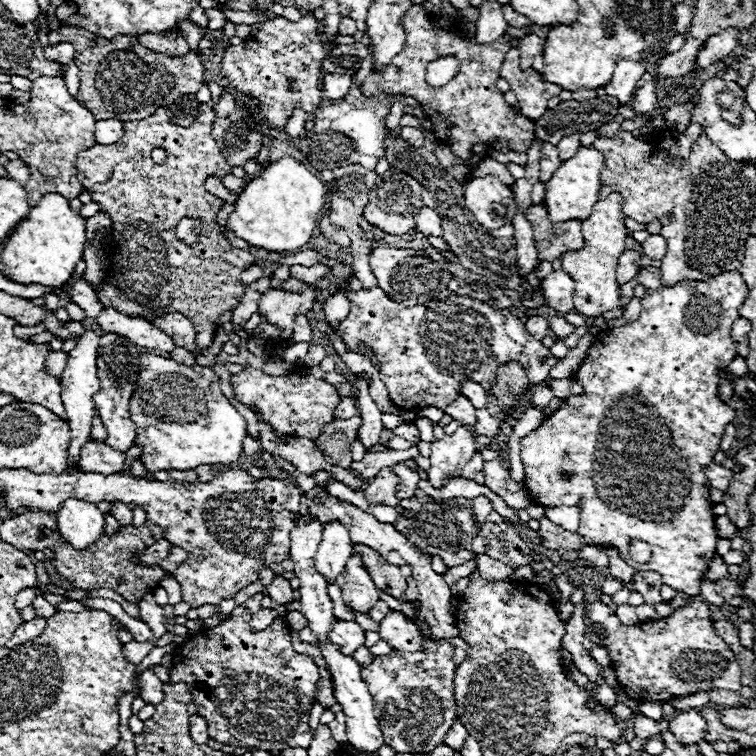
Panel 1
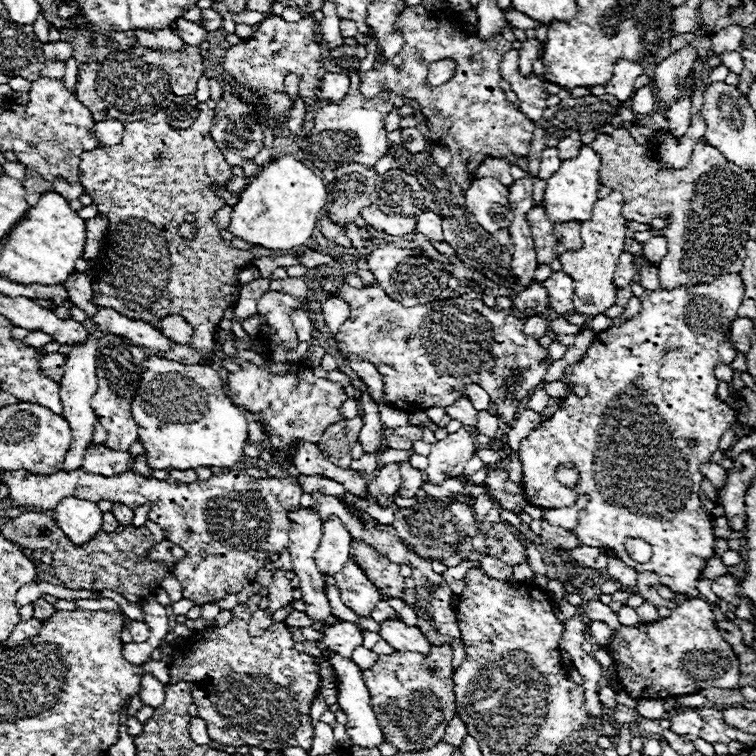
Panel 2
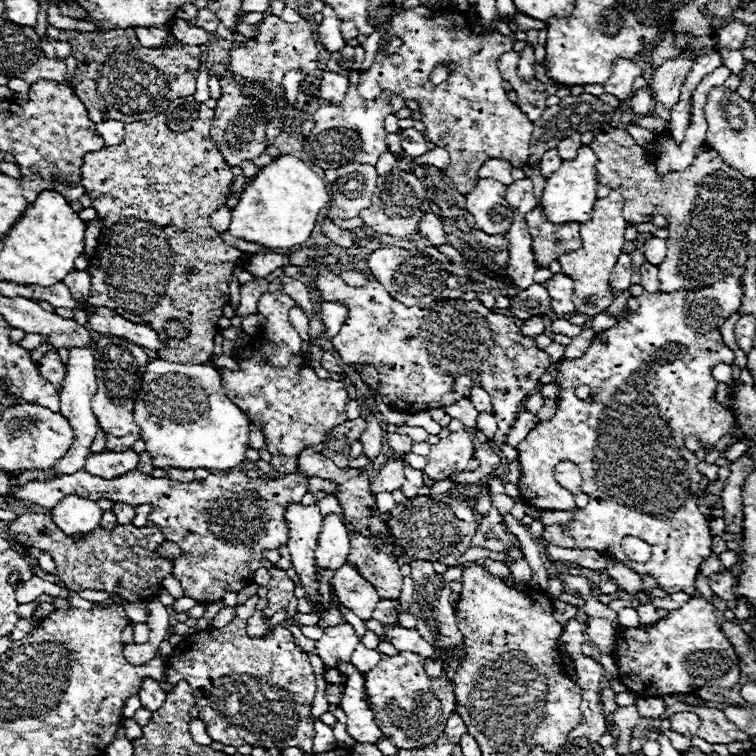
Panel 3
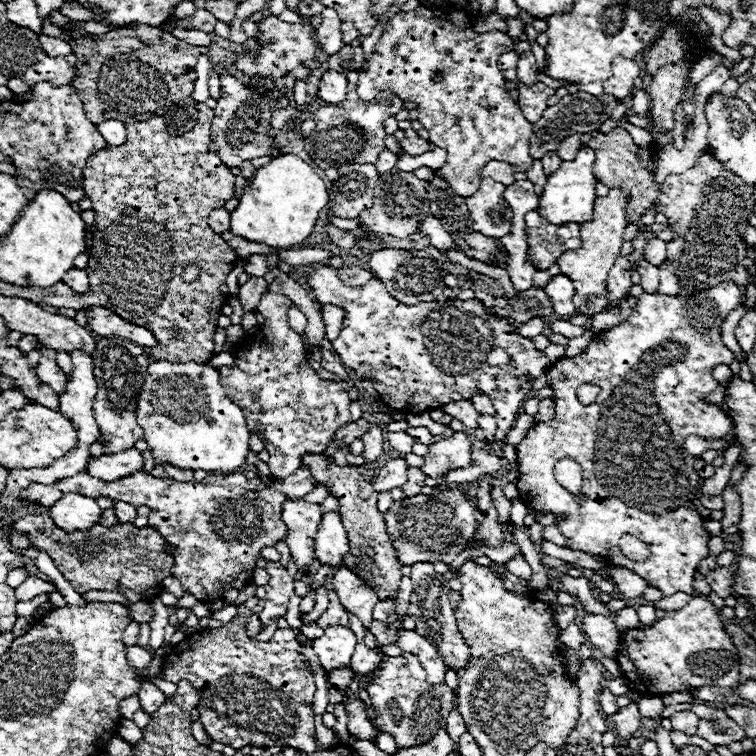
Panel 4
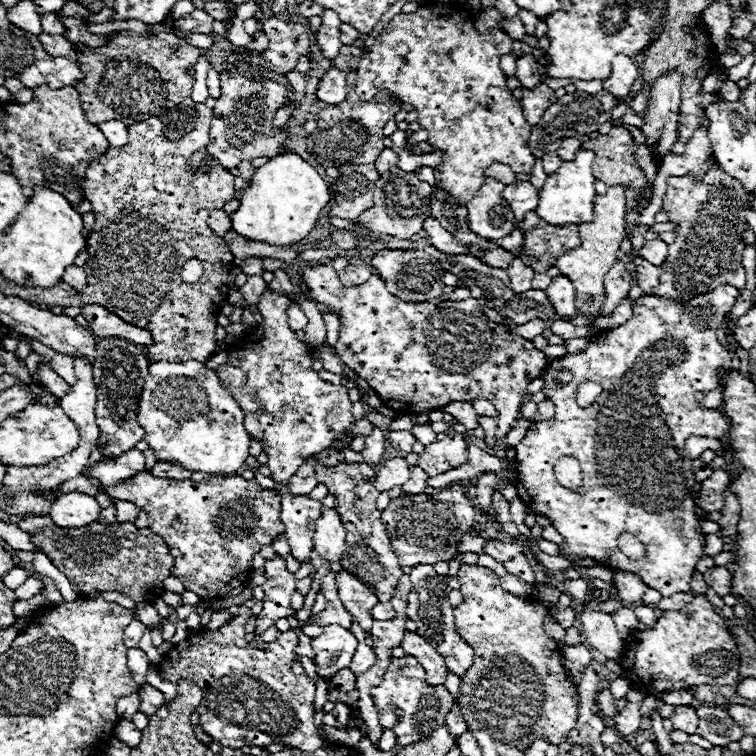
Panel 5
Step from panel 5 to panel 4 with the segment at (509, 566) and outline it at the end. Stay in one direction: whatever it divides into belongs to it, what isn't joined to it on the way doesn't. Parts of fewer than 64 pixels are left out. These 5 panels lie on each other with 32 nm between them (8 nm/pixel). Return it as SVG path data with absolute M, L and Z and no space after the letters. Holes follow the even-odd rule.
M518 554L518 556L512 558L512 560L508 560L504 566L506 566L506 570L508 570L510 574L514 574L514 576L526 580L526 582L532 580L532 568L530 568L530 564L526 562L526 558L524 558L522 554Z

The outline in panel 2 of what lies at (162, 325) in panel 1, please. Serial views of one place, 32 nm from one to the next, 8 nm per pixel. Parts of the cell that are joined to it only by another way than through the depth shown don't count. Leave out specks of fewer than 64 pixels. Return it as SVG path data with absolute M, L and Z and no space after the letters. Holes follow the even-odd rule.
M170 316L166 320L162 320L162 332L174 340L174 342L182 342L182 344L190 344L190 336L192 336L192 328L186 324L186 320L182 320L180 316Z

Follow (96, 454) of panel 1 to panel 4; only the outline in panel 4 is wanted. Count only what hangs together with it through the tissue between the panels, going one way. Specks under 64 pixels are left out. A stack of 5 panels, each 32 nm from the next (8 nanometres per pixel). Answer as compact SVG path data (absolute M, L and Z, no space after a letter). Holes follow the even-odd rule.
M136 448L116 454L116 456L100 456L96 460L90 460L88 464L88 474L94 478L100 478L102 482L114 482L124 476L130 476L134 472L140 472L144 466L142 452Z

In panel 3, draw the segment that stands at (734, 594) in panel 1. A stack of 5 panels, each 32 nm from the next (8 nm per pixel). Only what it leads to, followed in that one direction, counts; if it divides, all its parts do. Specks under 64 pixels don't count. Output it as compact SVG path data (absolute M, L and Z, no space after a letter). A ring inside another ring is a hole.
M722 570L714 576L708 578L710 582L710 588L716 596L720 596L722 600L732 600L734 598L734 584L736 584L736 578L730 574L730 570Z

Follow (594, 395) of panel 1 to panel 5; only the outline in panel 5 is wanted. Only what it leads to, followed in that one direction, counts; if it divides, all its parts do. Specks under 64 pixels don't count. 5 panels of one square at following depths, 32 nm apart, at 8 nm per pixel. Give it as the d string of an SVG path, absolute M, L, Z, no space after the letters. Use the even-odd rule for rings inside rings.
M724 286L724 288L716 288L716 292L708 292L704 296L698 296L696 300L688 302L684 308L680 308L680 304L672 304L670 300L660 300L660 298L654 298L654 296L640 296L634 304L634 314L632 318L618 326L618 328L612 328L612 330L604 330L602 334L594 336L586 348L578 354L564 354L562 358L556 358L548 364L548 368L554 368L554 372L558 368L568 368L572 374L574 374L574 380L568 384L568 386L556 386L554 384L554 374L546 374L546 372L540 372L540 378L544 378L544 386L542 390L546 392L548 400L556 406L556 414L552 420L546 420L546 422L532 422L532 426L528 428L524 440L516 446L516 490L518 490L518 498L526 504L526 508L532 512L532 514L540 514L540 516L546 516L550 520L550 524L562 534L564 542L558 546L564 554L570 554L570 556L584 556L584 558L592 558L596 560L598 564L610 568L610 570L626 570L626 572L632 572L636 576L642 578L642 582L648 586L648 588L654 588L658 590L662 596L672 596L676 592L692 592L690 590L690 578L692 578L692 572L694 572L694 566L696 562L700 560L700 556L704 556L704 550L702 550L702 542L704 542L704 534L700 532L700 520L698 516L694 514L694 498L696 498L696 492L694 492L694 470L692 470L692 460L686 456L684 452L684 444L686 444L686 438L690 436L704 436L704 438L724 438L728 434L728 428L730 428L730 422L728 418L724 416L724 412L720 410L708 410L704 406L700 406L696 400L694 400L694 392L708 392L716 386L720 386L720 378L718 378L718 368L722 366L730 366L730 354L722 348L722 344L718 342L716 338L716 330L720 326L720 320L726 312L732 310L734 302L736 302L736 296L738 296L738 290L732 288L732 286ZM586 380L592 380L592 382L598 382L602 386L602 394L598 396L598 400L588 406L588 408L580 408L576 404L576 388L580 382L586 382ZM632 386L638 386L638 396L634 400L634 408L632 408ZM632 442L638 444L640 452L632 452ZM562 456L570 456L570 458L576 458L582 466L582 486L580 486L580 492L572 492L568 488L564 488L556 476L554 476L554 460L562 458ZM622 532L630 532L634 534L642 544L644 544L644 550L646 554L638 560L630 560L628 556L624 556L618 546L616 546L616 538L622 534Z

